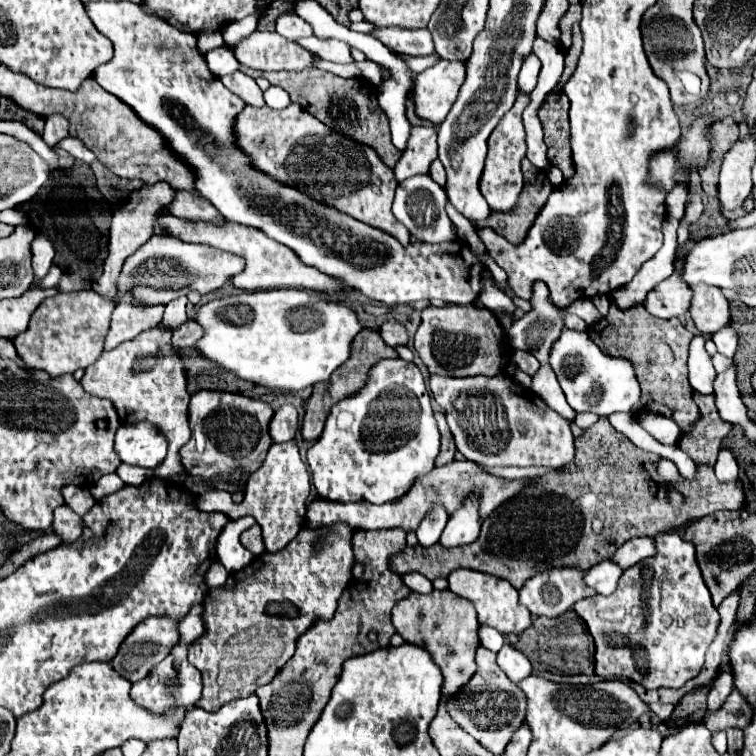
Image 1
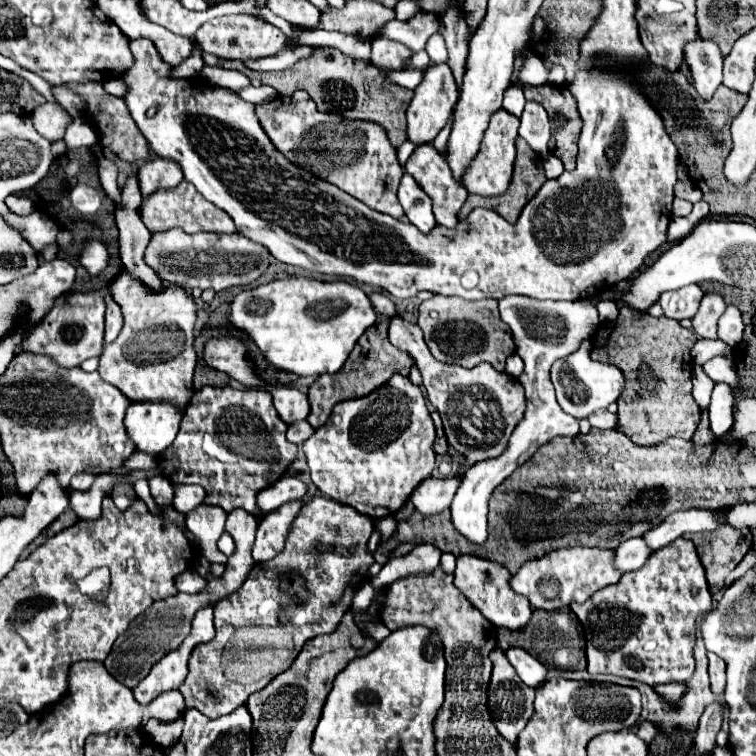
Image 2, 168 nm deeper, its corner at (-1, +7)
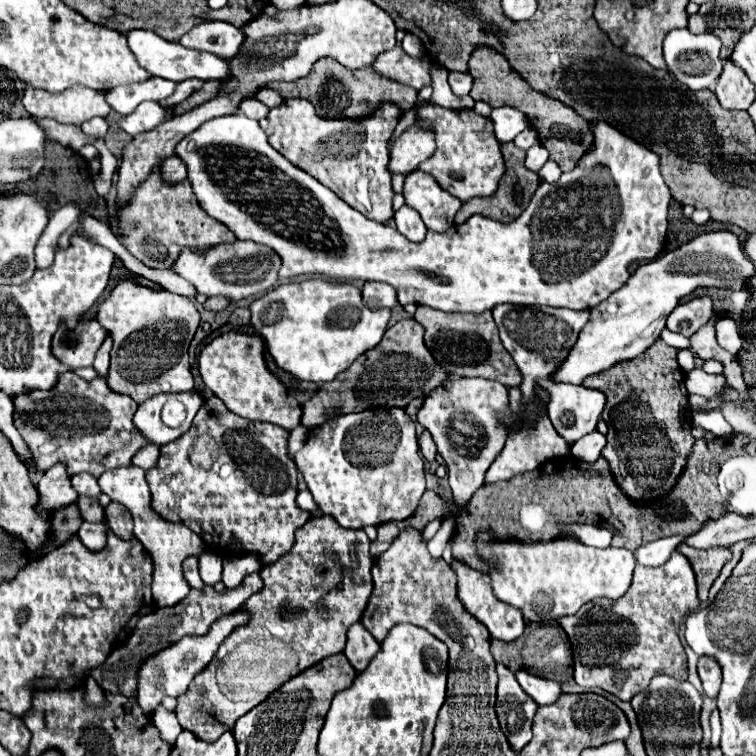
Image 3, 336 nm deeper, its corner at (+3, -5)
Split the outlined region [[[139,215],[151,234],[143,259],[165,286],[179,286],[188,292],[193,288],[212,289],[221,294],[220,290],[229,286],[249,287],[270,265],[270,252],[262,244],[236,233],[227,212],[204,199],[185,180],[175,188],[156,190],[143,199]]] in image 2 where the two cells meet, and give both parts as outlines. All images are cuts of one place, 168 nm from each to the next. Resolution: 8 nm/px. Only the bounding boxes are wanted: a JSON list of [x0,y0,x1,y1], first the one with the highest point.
[[139,180,236,235],[143,228,272,294]]

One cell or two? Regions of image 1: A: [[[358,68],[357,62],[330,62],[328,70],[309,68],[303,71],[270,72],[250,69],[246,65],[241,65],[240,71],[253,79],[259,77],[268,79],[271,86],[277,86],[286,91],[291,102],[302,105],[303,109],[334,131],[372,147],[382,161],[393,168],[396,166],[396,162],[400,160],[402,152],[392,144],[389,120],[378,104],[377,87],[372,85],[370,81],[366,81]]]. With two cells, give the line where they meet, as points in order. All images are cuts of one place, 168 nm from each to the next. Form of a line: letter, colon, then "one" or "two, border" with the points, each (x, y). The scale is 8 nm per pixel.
A: two, border (326, 70), (342, 77), (360, 76)

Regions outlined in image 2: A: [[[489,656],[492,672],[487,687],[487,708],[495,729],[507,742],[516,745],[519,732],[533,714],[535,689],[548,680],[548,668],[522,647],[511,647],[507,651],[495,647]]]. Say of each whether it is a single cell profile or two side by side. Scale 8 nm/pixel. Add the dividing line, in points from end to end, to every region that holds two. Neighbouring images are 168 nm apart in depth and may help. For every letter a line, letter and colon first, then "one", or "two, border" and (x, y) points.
A: two, border (505, 651), (505, 656), (516, 675), (526, 685), (534, 689)

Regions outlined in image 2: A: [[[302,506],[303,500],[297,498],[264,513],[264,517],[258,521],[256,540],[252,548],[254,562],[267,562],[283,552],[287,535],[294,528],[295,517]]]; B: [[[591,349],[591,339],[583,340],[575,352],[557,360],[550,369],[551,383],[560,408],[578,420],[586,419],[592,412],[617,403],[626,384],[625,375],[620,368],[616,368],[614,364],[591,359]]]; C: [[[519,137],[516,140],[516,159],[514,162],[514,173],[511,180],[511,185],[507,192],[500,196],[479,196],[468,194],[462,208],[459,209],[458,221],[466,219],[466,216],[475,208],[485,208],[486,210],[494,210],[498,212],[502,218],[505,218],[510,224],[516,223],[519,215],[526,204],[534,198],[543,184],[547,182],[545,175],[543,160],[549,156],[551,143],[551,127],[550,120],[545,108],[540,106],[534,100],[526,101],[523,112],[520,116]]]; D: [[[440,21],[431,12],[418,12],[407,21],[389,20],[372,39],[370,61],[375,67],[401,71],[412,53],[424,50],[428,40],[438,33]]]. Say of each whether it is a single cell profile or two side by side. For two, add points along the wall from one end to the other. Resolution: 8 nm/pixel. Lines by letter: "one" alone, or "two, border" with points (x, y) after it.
A: one
B: one
C: two, border (519, 137), (522, 137), (543, 158)
D: two, border (377, 36), (386, 36), (403, 43), (412, 52)

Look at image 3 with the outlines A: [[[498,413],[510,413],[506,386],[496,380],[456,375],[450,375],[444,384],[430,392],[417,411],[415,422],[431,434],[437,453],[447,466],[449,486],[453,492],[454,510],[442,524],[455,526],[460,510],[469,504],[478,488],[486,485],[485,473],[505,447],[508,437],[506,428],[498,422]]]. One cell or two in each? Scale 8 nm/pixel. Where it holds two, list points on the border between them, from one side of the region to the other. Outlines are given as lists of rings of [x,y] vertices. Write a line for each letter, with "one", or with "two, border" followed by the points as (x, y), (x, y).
A: one

